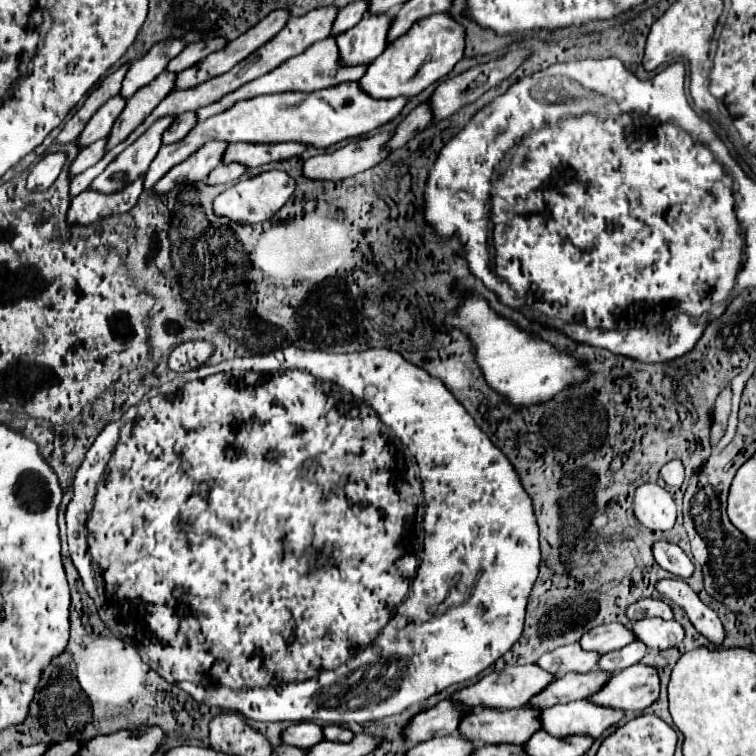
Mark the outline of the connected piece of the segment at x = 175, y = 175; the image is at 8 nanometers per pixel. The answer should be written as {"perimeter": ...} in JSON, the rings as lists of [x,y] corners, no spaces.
{"perimeter":[[[207,142],[197,152],[193,152],[179,166],[173,166],[157,184],[155,192],[169,192],[177,182],[197,182],[209,176],[213,168],[223,162],[223,154],[227,150],[227,142]]]}

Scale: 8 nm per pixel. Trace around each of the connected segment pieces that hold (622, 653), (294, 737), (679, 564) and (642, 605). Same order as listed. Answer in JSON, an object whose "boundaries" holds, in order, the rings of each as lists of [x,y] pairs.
{"boundaries":[[[[631,642],[631,646],[625,646],[623,650],[603,654],[599,660],[599,668],[607,672],[619,672],[633,664],[639,664],[645,654],[647,654],[647,646],[643,642]]],[[[315,722],[293,724],[281,736],[283,736],[285,744],[297,746],[297,748],[305,748],[305,750],[309,750],[311,746],[315,746],[315,744],[319,744],[319,742],[325,740],[323,738],[323,726],[315,724]]],[[[657,542],[653,554],[655,554],[657,564],[659,564],[663,570],[667,570],[667,572],[671,572],[673,576],[677,576],[677,578],[689,578],[689,576],[693,576],[693,572],[695,572],[693,562],[689,560],[689,556],[687,556],[677,544]]],[[[645,598],[645,600],[639,600],[635,604],[629,606],[627,610],[627,616],[631,620],[641,620],[641,618],[649,618],[649,616],[659,616],[659,618],[665,618],[665,620],[671,620],[673,618],[673,610],[667,602],[663,600],[655,600],[655,598]]]]}

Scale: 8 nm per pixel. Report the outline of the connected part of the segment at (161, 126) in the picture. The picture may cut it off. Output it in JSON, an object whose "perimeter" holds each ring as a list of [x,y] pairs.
{"perimeter":[[[175,116],[159,118],[145,134],[141,134],[129,148],[125,148],[91,184],[93,190],[113,192],[121,190],[135,178],[143,176],[161,148],[161,134],[173,124]]]}

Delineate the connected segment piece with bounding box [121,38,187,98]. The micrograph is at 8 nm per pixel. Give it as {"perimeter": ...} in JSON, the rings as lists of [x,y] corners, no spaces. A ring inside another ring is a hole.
{"perimeter":[[[171,38],[171,40],[163,40],[163,42],[155,44],[143,58],[139,58],[131,64],[131,68],[123,80],[121,96],[131,98],[139,88],[143,88],[151,80],[155,80],[167,68],[167,64],[175,58],[175,54],[179,54],[185,46],[187,46],[187,42],[181,38]]]}

